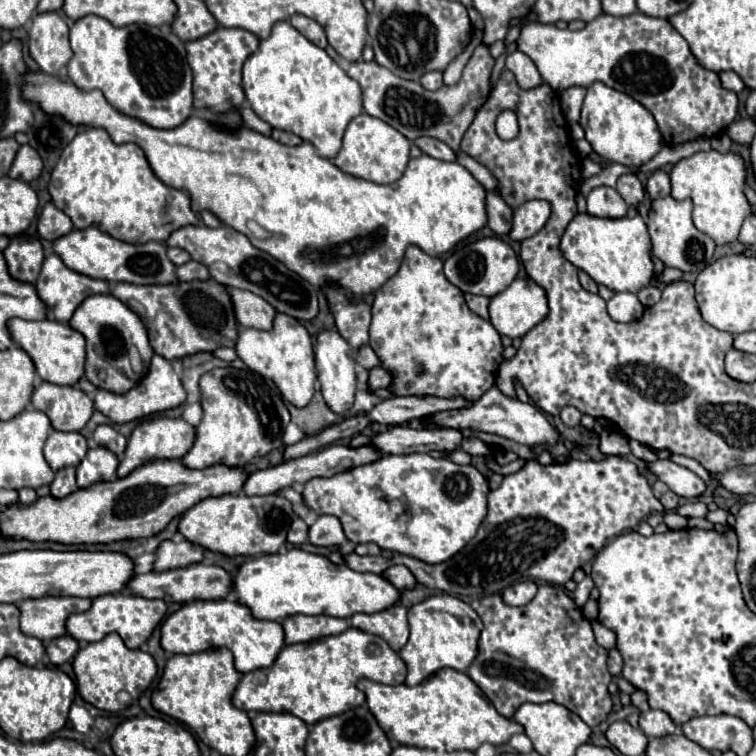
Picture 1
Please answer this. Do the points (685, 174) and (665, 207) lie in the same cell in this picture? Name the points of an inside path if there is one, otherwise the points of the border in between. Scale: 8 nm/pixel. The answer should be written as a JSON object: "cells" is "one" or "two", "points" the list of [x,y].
{"cells":"two","points":[[670,195],[678,201],[692,200],[694,206],[692,219],[695,226],[703,234],[707,234],[715,242],[718,249]]}

